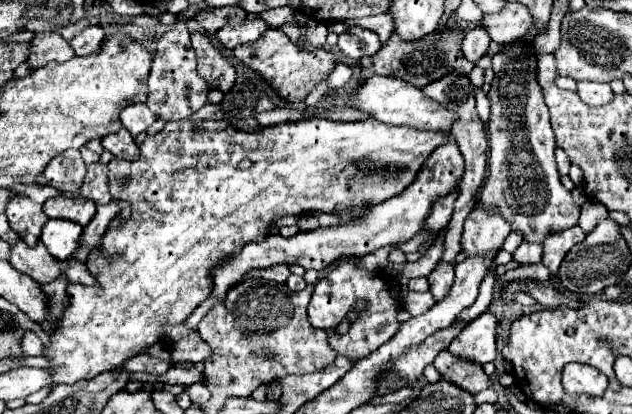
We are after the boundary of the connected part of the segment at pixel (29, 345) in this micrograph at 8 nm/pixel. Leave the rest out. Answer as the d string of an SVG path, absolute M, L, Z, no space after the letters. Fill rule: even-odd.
M24 332L22 336L22 352L28 356L40 356L42 354L42 342L38 342L38 336L34 332Z

